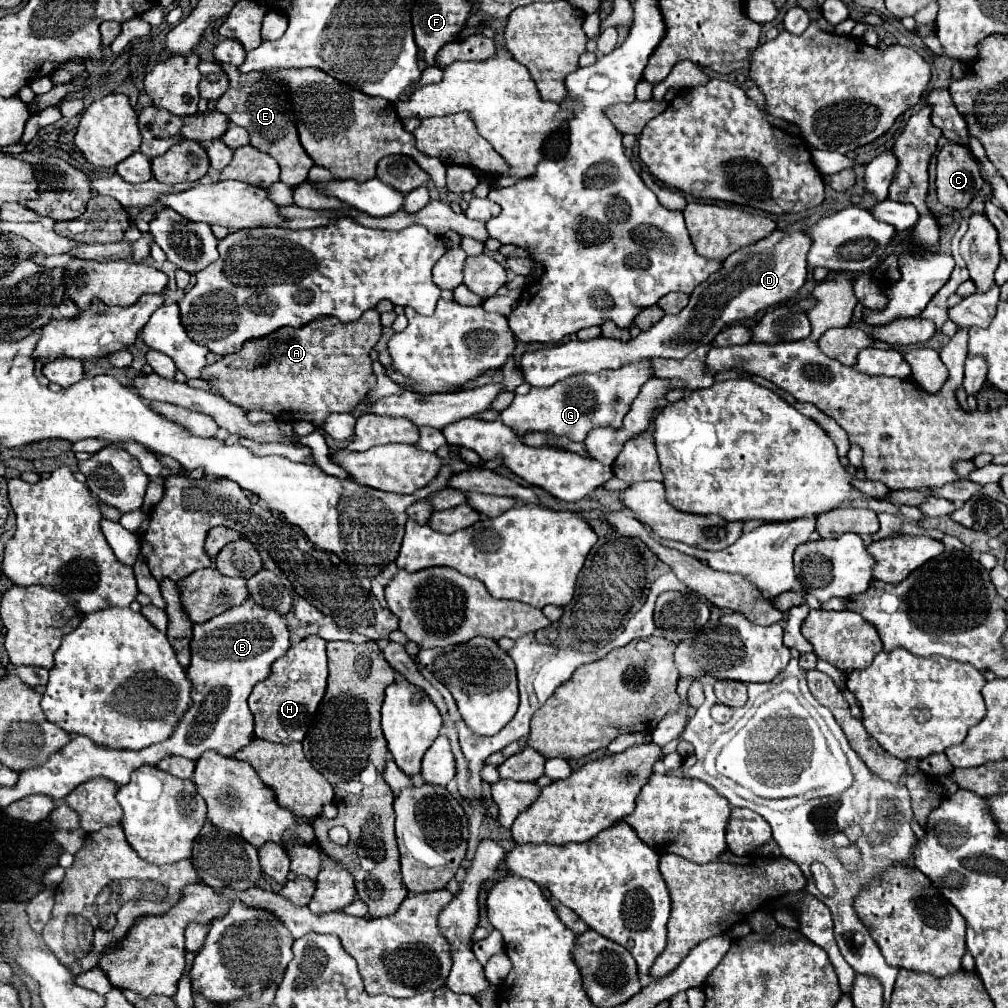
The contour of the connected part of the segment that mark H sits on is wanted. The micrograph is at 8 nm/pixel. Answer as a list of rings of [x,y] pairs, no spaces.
[[[309,635],[303,641],[289,647],[289,651],[273,663],[271,675],[257,683],[249,695],[249,709],[255,717],[255,737],[275,741],[275,743],[293,743],[303,741],[317,705],[325,695],[327,683],[327,655],[325,641],[317,635]]]

